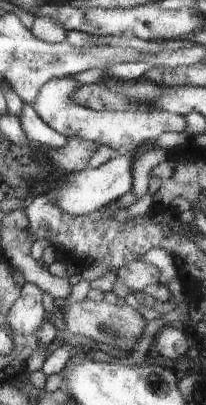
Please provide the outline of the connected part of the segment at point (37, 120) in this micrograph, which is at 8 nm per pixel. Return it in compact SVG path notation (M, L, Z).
M23 103L21 105L21 113L18 118L21 131L25 133L25 137L33 144L42 149L57 149L63 145L67 145L68 137L55 133L43 120L35 113L31 105Z

